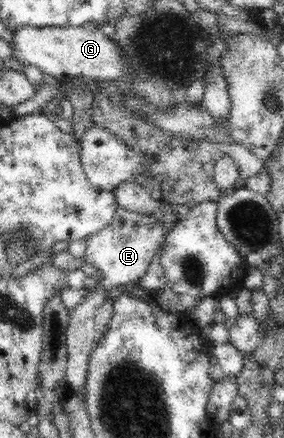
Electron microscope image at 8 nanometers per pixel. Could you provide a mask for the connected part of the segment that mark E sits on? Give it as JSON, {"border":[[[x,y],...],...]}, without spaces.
{"border":[[[118,208],[108,226],[87,238],[85,255],[81,259],[103,274],[100,285],[103,290],[110,291],[112,288],[138,284],[139,279],[144,277],[150,268],[154,253],[164,245],[164,222],[166,220],[156,220],[149,214]]]}

